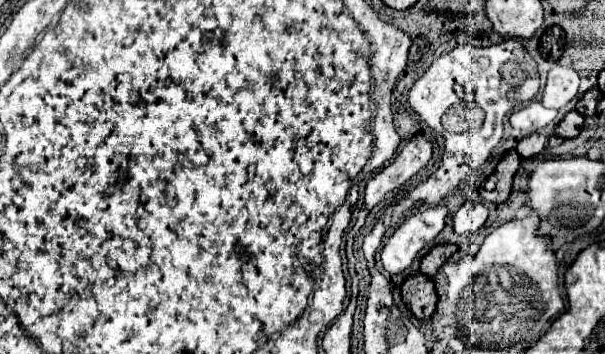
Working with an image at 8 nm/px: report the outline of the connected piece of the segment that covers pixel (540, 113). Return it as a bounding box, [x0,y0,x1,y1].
[511,102,557,134]

